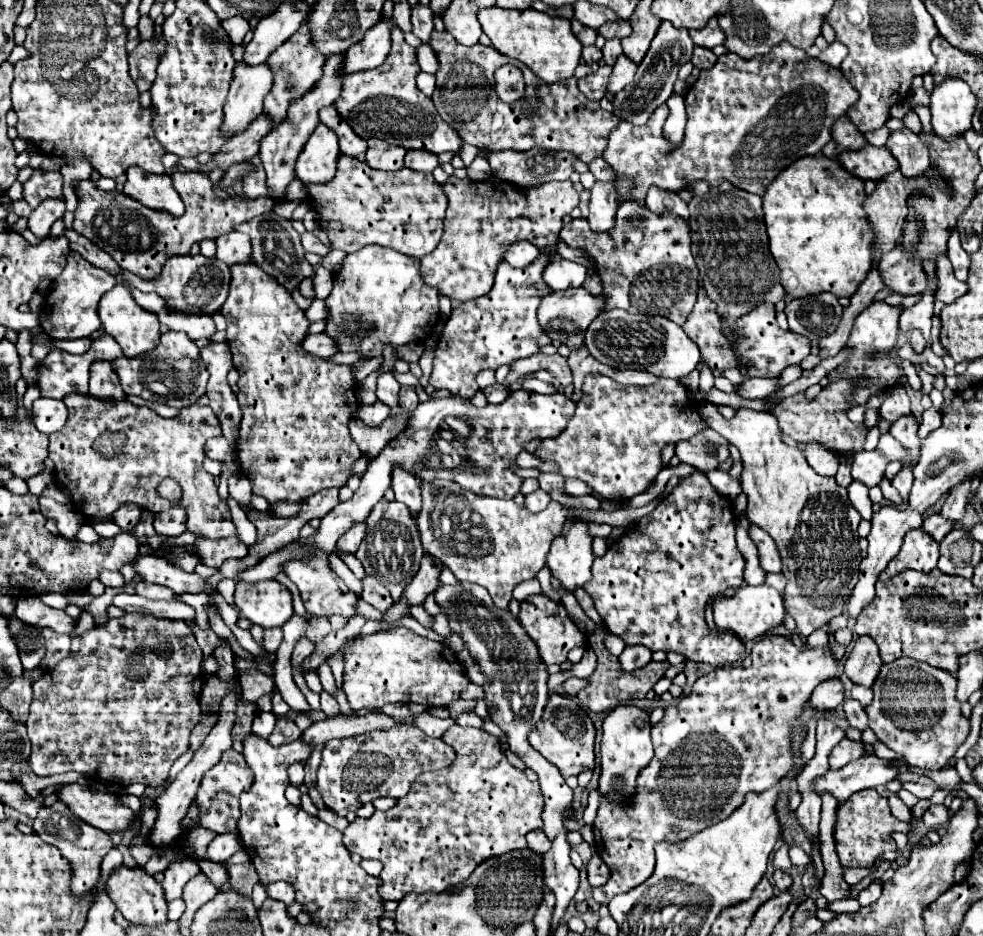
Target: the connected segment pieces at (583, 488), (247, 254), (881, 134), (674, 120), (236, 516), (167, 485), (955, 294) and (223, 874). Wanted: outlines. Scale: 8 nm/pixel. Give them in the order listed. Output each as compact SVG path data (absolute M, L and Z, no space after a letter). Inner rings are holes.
M577 479L565 481L565 491L567 491L569 495L591 495L591 493L593 493L583 481L577 481Z
M227 233L225 237L217 237L217 259L225 261L229 267L251 261L251 243L245 233Z
M883 125L881 129L875 130L873 135L871 135L871 132L864 133L864 137L869 144L876 147L882 147L886 145L890 133L890 130Z
M673 93L673 97L669 97L667 101L671 113L663 125L663 135L670 142L679 144L683 137L687 123L687 113L685 113L685 99L677 93Z
M229 497L227 503L229 503L231 521L233 521L235 529L237 529L237 537L239 537L245 545L255 543L255 541L257 541L257 527L255 527L255 525L245 517L245 513L241 513L241 507L239 507L239 503L237 503L235 499Z
M163 479L159 485L159 493L161 493L161 497L171 499L171 503L179 503L177 499L181 497L181 485L173 479ZM169 495L173 495L173 497L169 497Z
M947 257L939 259L939 269L937 269L937 279L939 279L939 287L935 293L935 299L949 305L955 299L959 299L963 293L967 293L967 283L961 283L953 277L953 269L949 265Z
M205 859L197 861L197 865L199 865L201 873L203 873L203 875L205 875L217 889L223 887L223 885L229 881L227 867L225 867L225 865L221 865L221 863L213 863L213 861L205 861Z

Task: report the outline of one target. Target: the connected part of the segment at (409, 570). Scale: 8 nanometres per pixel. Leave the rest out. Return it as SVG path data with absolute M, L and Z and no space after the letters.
M379 501L379 505L373 509L373 517L379 523L367 523L367 533L365 539L359 545L359 551L355 553L357 559L361 561L361 565L365 567L367 575L377 577L393 595L395 601L403 599L403 591L405 587L411 583L411 579L415 577L421 557L423 557L423 547L421 547L421 539L419 539L419 529L415 523L391 523L383 519L383 503Z

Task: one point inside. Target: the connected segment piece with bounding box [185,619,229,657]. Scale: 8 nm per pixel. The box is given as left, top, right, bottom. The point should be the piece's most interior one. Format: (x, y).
(208, 641)

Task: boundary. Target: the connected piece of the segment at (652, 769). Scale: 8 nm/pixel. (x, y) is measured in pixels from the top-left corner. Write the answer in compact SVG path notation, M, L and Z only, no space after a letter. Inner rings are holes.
M761 637L761 639L757 639L755 645L753 645L753 651L751 651L751 659L753 659L753 663L747 669L745 667L717 667L717 669L713 669L709 675L697 679L697 683L693 685L693 693L689 697L683 697L675 705L669 705L665 709L663 719L651 729L651 737L653 737L653 743L655 743L655 759L639 773L639 777L637 777L637 781L639 781L637 797L633 797L633 805L629 805L629 809L621 809L621 805L609 805L607 801L601 801L599 811L597 811L597 819L595 819L595 825L593 825L593 833L595 833L597 853L605 861L605 865L611 869L611 877L609 877L609 881L605 885L593 889L593 899L599 905L607 905L615 895L627 893L629 889L633 889L633 887L637 887L637 885L641 885L643 881L649 879L649 875L653 873L653 859L655 859L653 847L655 847L655 843L659 843L659 841L679 843L679 841L685 841L691 835L703 831L705 827L715 825L717 821L727 819L737 807L741 807L741 803L745 801L745 795L747 793L763 793L763 791L771 789L781 777L785 777L795 767L795 757L793 757L793 751L791 751L791 729L801 719L801 715L803 715L803 703L811 697L813 689L819 683L823 683L823 681L827 681L827 679L831 679L831 677L837 675L839 661L833 657L829 645L823 647L823 649L819 649L819 647L815 647L815 649L813 647L807 647L805 651L799 651L785 637ZM671 825L681 827L681 833L675 835L671 831Z

